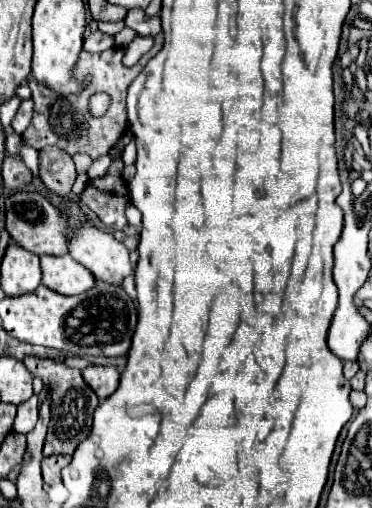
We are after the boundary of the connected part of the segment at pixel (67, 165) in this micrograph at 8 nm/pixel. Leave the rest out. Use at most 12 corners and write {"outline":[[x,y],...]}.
{"outline":[[56,147],[38,153],[40,179],[68,197],[76,181],[72,157]]}

